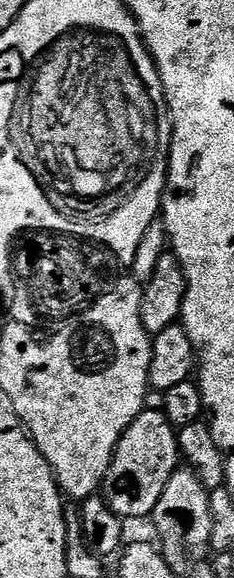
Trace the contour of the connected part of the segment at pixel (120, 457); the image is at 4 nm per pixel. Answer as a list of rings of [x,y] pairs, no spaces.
[[[144,408],[125,428],[117,448],[113,452],[113,460],[109,464],[109,472],[103,478],[101,496],[109,504],[109,508],[119,518],[150,519],[157,508],[165,484],[181,466],[179,452],[179,436],[176,427],[171,425],[162,409]]]

